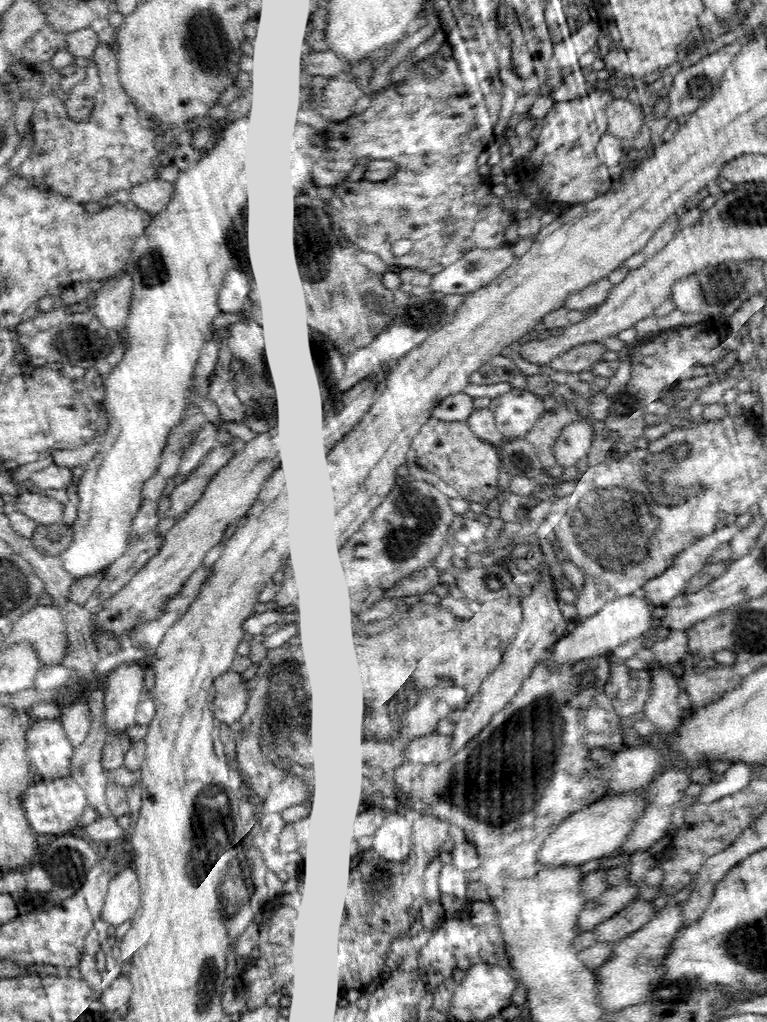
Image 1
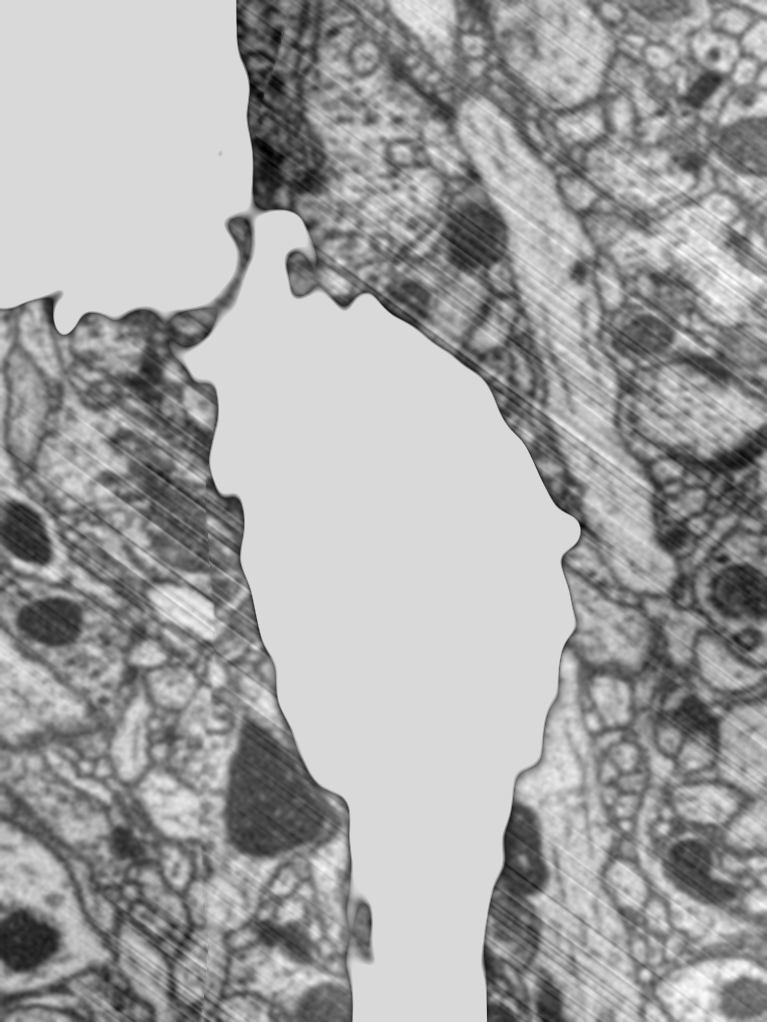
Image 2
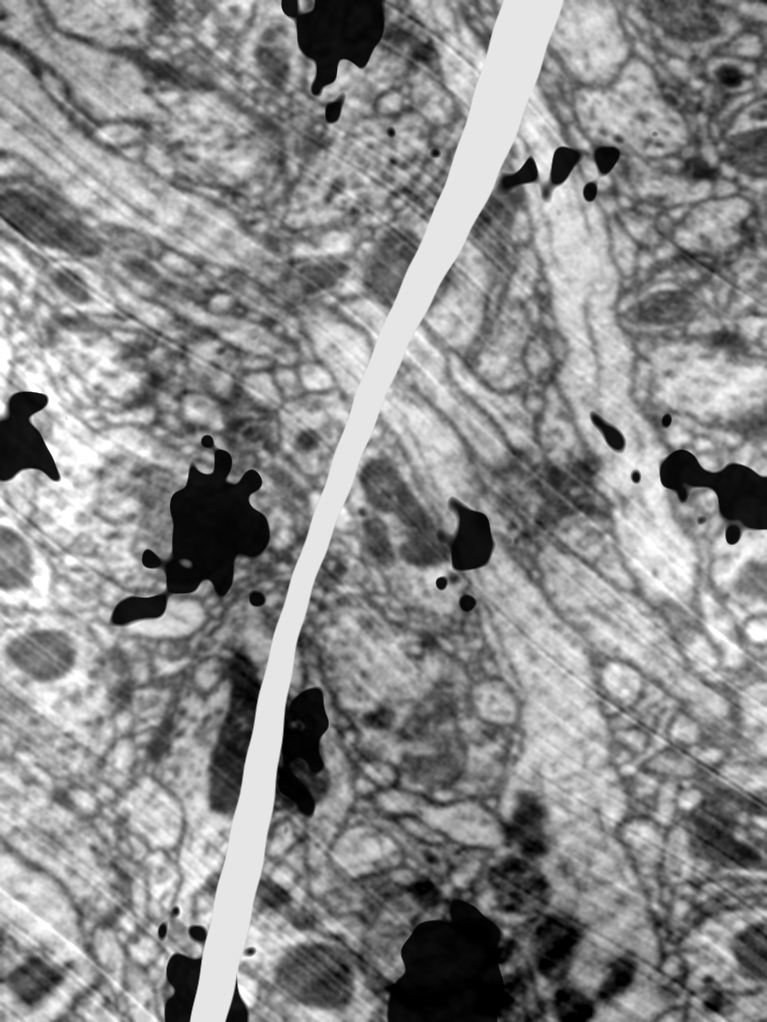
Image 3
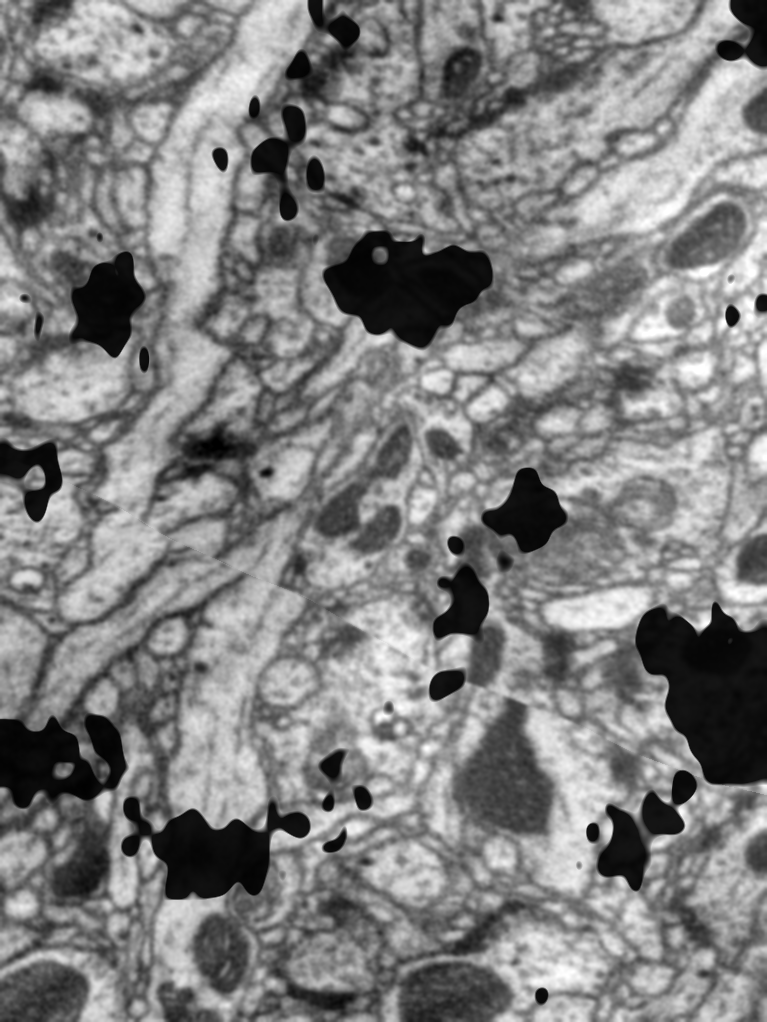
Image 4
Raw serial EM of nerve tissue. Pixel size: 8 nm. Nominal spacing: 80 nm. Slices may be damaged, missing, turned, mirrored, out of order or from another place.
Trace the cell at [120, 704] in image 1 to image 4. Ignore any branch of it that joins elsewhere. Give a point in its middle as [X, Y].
[170, 636]

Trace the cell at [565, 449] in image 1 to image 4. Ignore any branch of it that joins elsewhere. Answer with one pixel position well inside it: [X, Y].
[560, 420]

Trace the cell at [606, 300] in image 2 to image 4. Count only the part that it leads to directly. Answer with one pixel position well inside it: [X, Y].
[130, 199]

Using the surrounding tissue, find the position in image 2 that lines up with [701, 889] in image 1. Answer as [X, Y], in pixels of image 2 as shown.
[92, 882]

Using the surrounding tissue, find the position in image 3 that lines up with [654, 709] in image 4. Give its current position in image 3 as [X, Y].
[104, 716]

